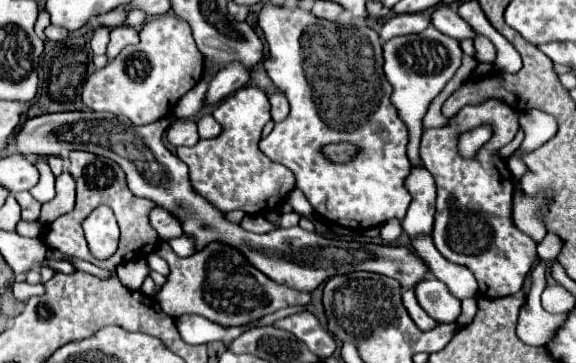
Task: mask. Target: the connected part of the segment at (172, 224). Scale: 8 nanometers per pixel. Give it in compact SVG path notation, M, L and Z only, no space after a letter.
M159 206L153 208L149 218L151 218L151 226L157 230L161 240L169 240L169 238L175 238L175 236L183 234L181 222L165 208L159 208Z

